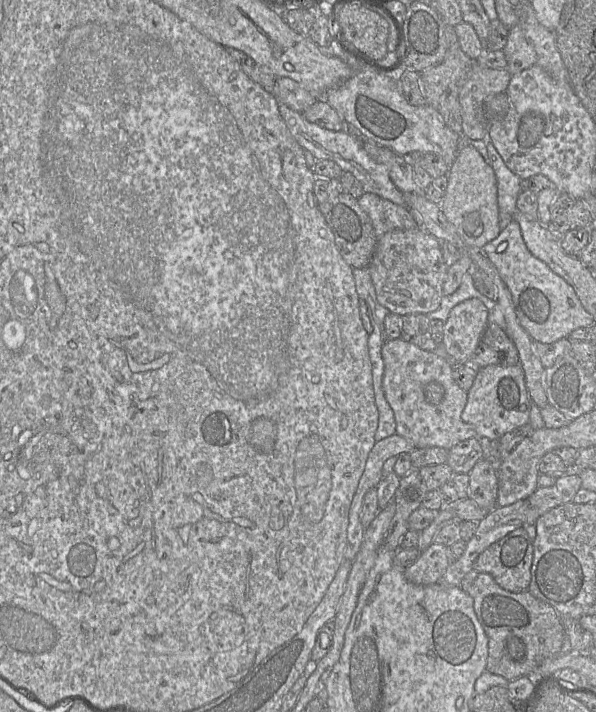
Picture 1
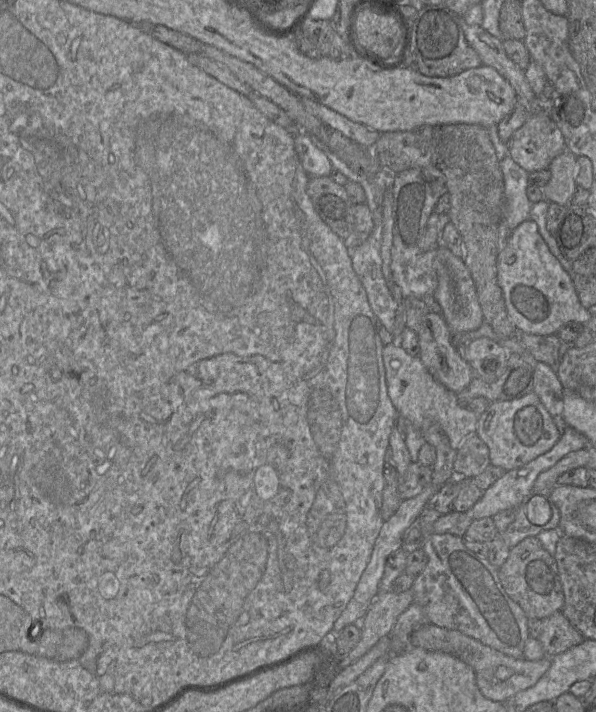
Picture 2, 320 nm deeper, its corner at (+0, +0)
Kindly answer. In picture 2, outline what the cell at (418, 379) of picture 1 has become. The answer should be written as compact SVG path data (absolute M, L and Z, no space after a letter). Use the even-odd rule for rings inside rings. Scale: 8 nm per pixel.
M397 342L384 346L382 356L387 392L398 417L405 418L419 430L438 423L454 450L457 450L469 435L476 433L478 416L468 407L460 405L456 393L439 383L418 356L409 355Z

